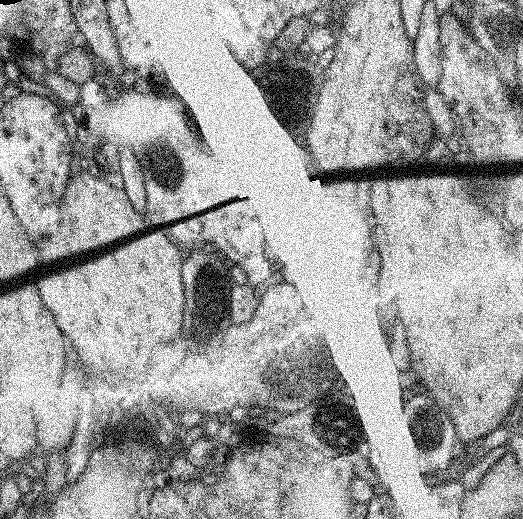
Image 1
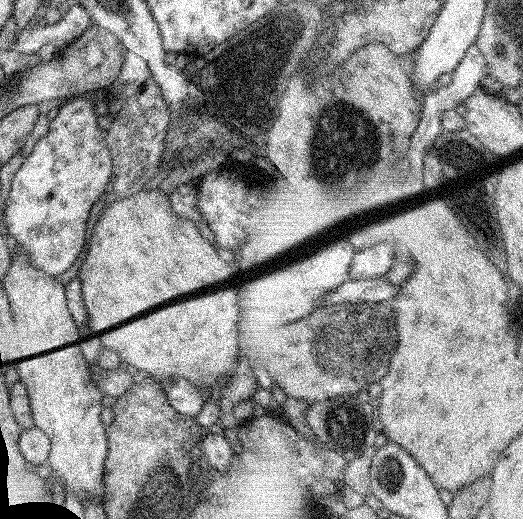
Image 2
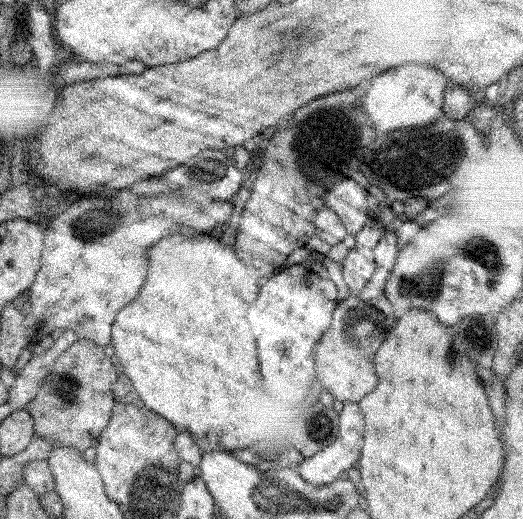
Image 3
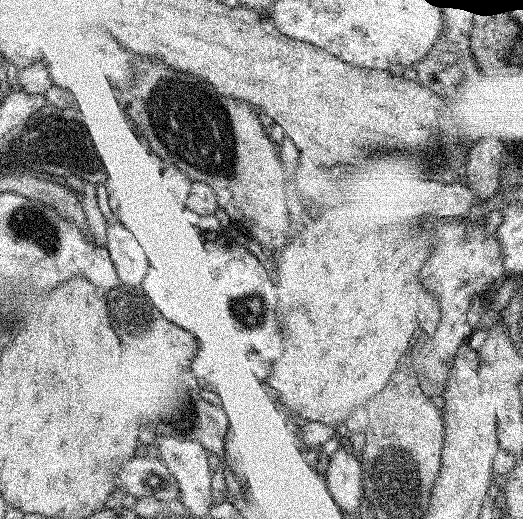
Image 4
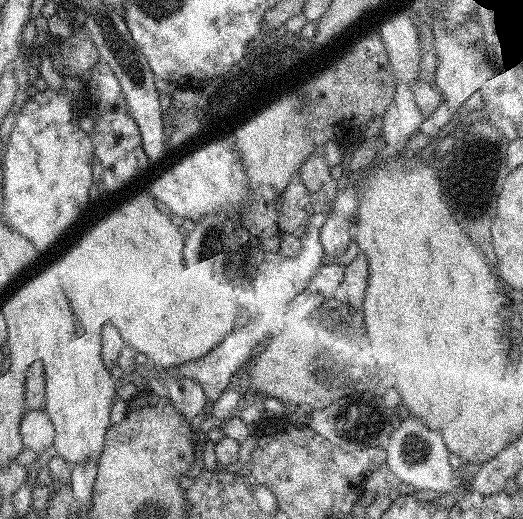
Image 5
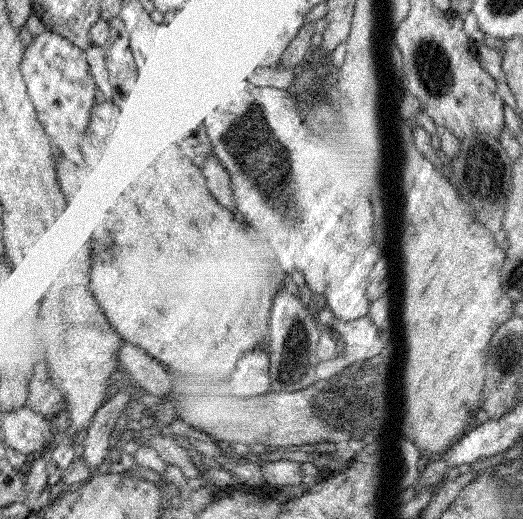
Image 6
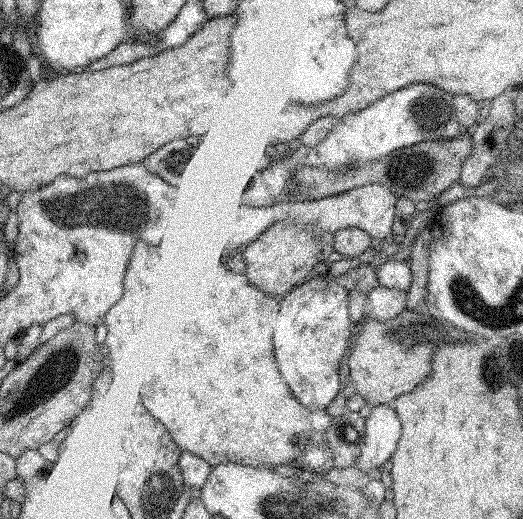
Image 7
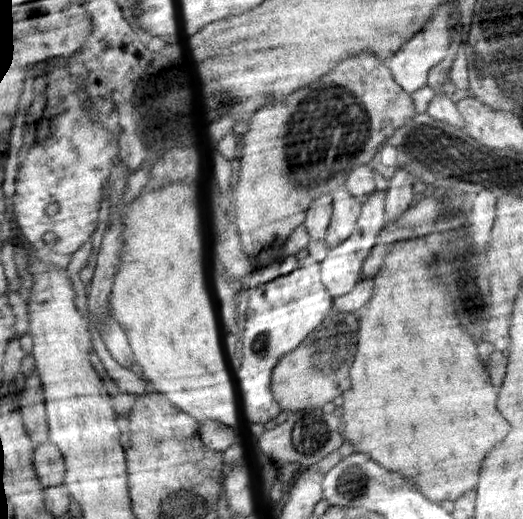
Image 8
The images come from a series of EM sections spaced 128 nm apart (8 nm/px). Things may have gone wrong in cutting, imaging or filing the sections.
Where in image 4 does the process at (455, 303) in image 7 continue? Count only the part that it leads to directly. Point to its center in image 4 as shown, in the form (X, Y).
(25, 240)

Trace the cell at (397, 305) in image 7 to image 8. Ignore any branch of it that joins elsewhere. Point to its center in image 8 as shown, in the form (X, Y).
(399, 192)

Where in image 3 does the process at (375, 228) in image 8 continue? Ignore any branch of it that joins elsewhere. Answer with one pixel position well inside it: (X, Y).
(357, 271)

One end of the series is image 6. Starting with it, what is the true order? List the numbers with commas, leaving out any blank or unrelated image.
6, 1, 5, 2, 8, 4, 3, 7

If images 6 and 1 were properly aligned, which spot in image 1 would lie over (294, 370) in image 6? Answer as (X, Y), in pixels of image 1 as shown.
(209, 336)

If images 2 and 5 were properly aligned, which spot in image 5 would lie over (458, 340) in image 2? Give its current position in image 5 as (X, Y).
(419, 327)

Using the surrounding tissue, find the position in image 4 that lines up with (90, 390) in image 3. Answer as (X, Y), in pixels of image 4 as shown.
(436, 358)

